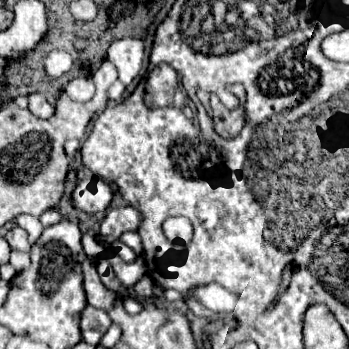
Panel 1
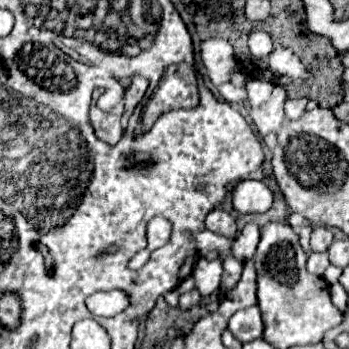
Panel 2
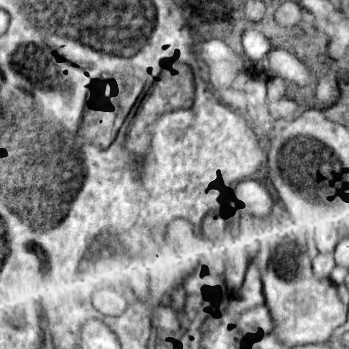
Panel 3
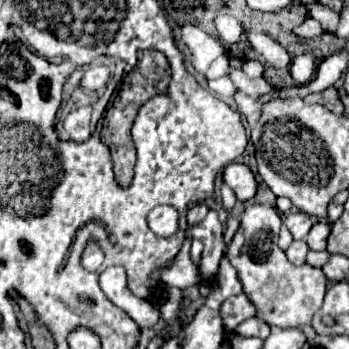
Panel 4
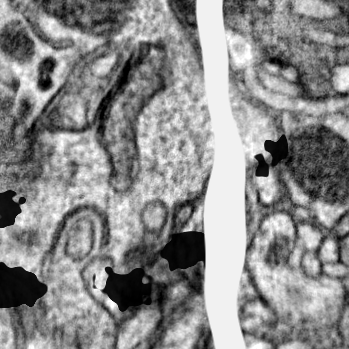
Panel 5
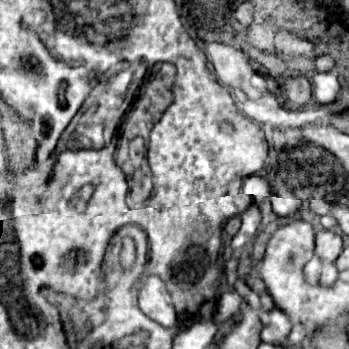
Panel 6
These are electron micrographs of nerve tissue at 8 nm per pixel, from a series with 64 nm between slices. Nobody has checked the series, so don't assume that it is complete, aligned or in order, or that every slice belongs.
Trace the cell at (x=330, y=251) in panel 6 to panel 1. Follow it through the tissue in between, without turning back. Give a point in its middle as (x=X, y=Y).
(x=16, y=237)

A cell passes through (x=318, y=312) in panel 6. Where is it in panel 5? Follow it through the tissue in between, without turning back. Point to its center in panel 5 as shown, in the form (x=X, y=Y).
(x=309, y=304)

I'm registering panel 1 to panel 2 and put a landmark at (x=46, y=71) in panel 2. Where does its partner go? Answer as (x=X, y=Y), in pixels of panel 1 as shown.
(x=292, y=71)

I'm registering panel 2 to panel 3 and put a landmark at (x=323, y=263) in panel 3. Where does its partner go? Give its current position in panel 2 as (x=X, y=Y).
(x=317, y=264)

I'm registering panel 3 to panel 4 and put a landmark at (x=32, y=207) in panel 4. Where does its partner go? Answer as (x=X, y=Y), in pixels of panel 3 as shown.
(x=48, y=211)

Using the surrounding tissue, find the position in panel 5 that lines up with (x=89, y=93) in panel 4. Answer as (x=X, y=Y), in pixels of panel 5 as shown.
(x=90, y=82)

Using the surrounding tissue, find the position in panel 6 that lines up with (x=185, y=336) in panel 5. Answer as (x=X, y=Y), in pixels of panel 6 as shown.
(x=236, y=348)

